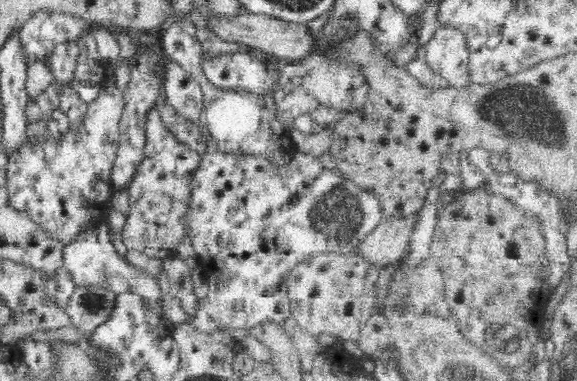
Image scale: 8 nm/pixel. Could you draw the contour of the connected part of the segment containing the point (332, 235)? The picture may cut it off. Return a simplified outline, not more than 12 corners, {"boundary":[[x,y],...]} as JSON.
{"boundary":[[209,149],[191,245],[202,332],[291,318],[286,279],[357,255],[381,198],[296,151]]}

